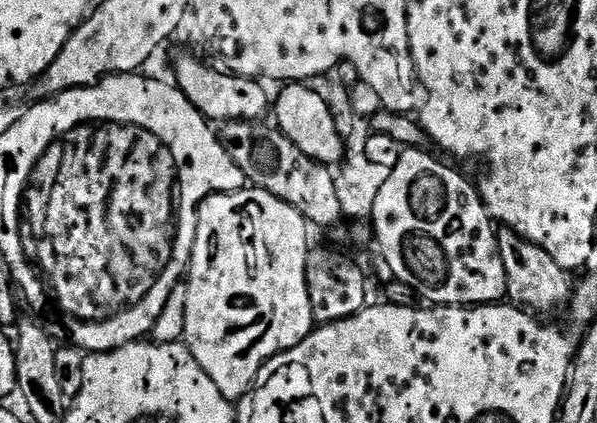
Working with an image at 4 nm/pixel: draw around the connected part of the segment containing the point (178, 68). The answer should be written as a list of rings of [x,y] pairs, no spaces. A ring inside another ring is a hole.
[[[182,54],[174,62],[173,81],[204,117],[218,124],[262,120],[271,113],[272,98],[271,95],[266,95],[266,90],[262,87],[265,85],[261,81],[241,78],[238,74],[219,70],[213,70],[208,63],[201,62],[194,54]]]

